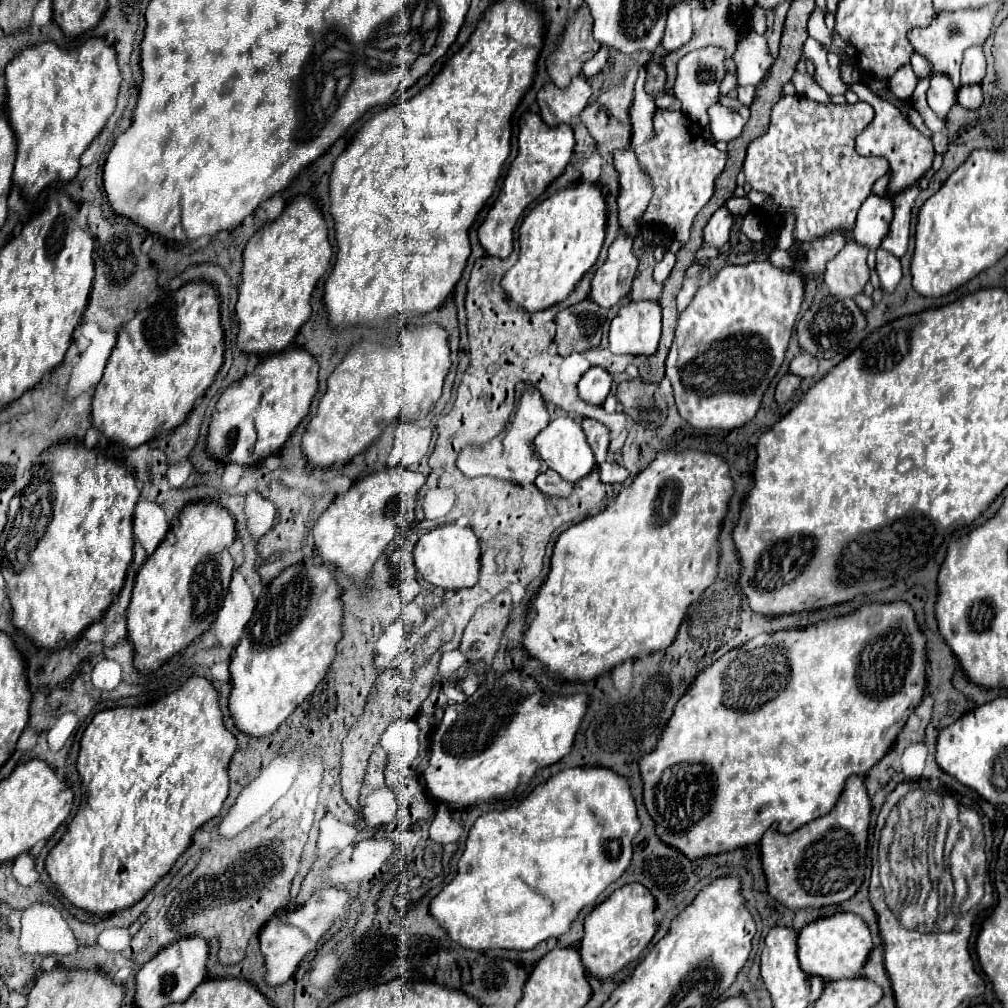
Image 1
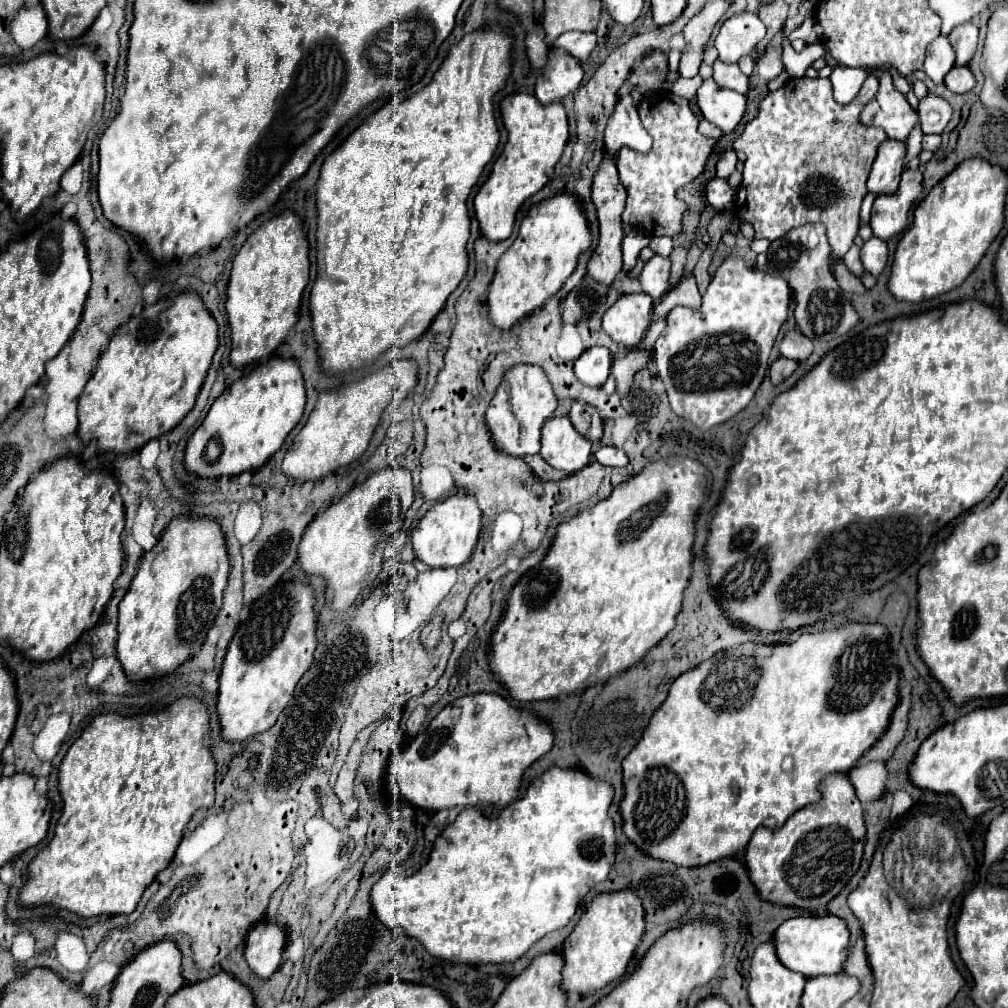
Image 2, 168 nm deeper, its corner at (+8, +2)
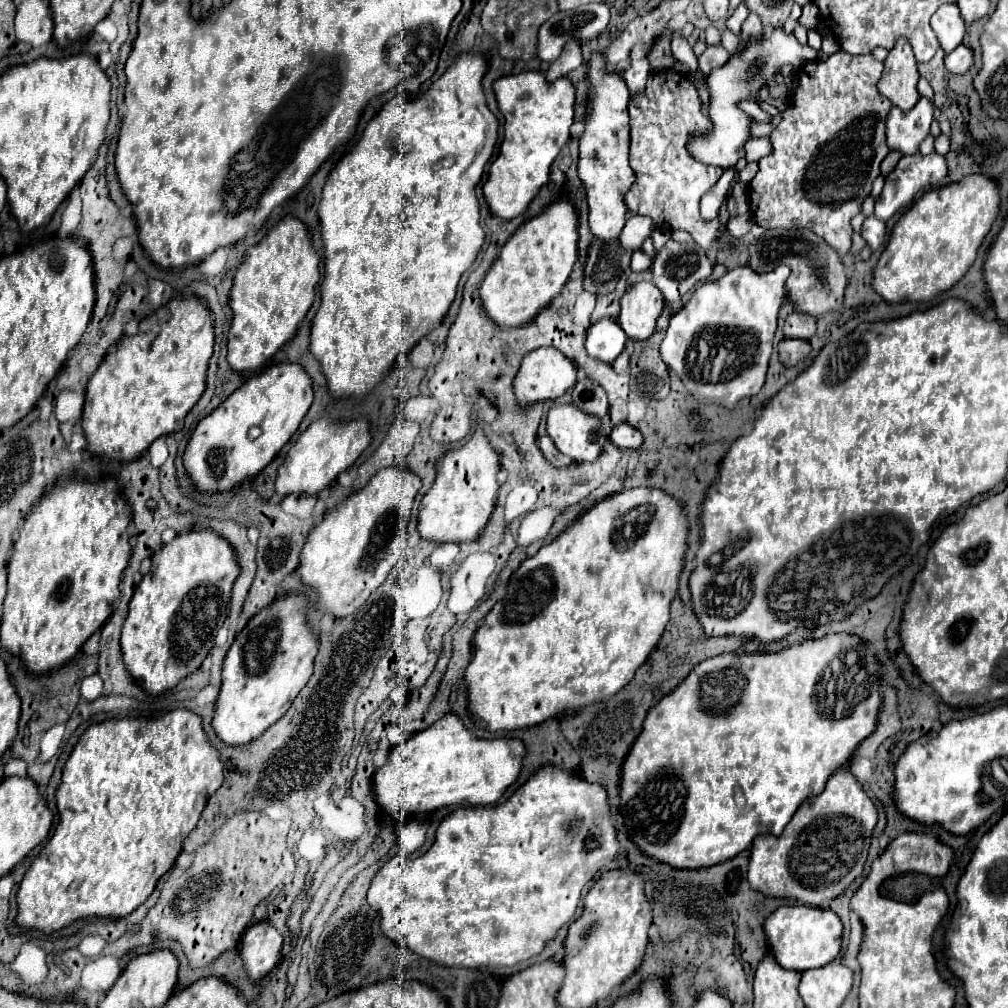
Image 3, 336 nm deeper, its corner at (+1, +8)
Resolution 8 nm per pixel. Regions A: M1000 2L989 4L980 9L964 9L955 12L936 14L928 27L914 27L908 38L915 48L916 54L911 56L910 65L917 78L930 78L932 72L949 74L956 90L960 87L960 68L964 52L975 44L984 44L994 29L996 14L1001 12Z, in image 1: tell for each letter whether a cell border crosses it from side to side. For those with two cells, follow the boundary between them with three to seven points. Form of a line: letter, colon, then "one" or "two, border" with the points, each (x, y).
A: two, border (916, 54), (923, 54), (928, 57), (929, 70), (931, 72)

